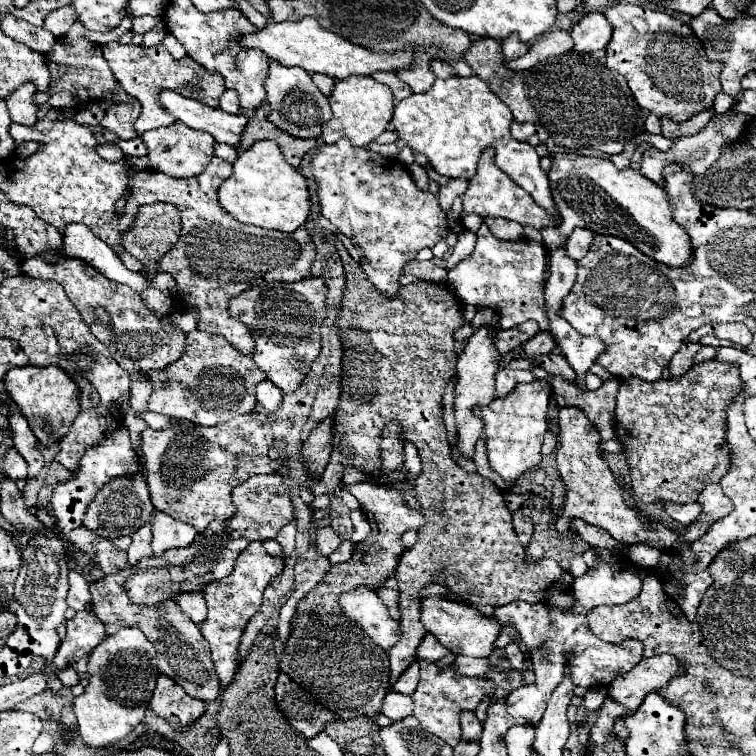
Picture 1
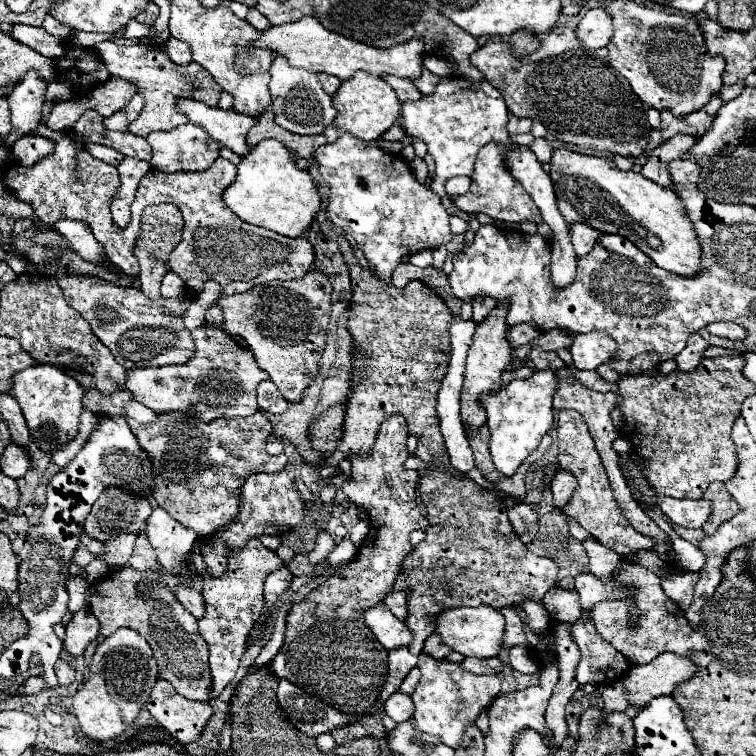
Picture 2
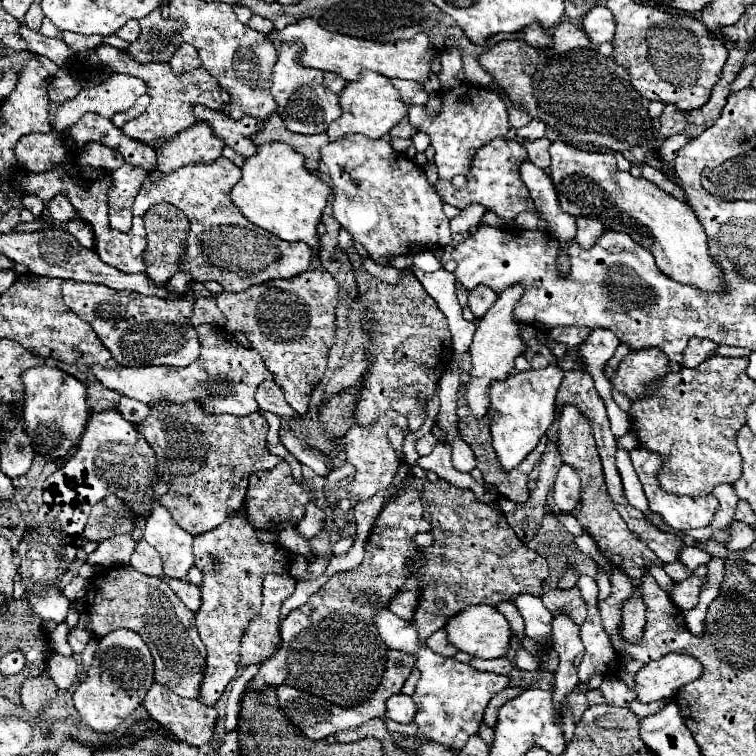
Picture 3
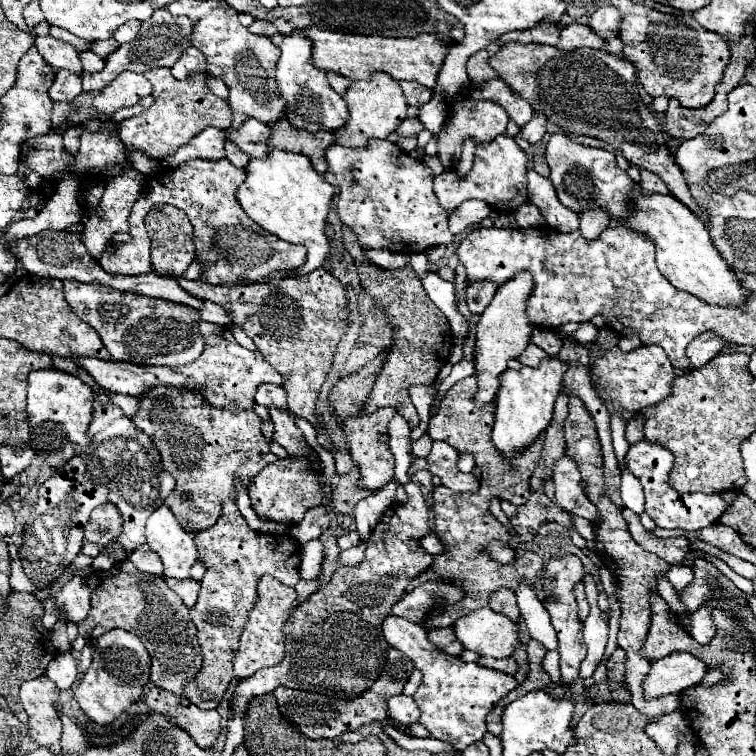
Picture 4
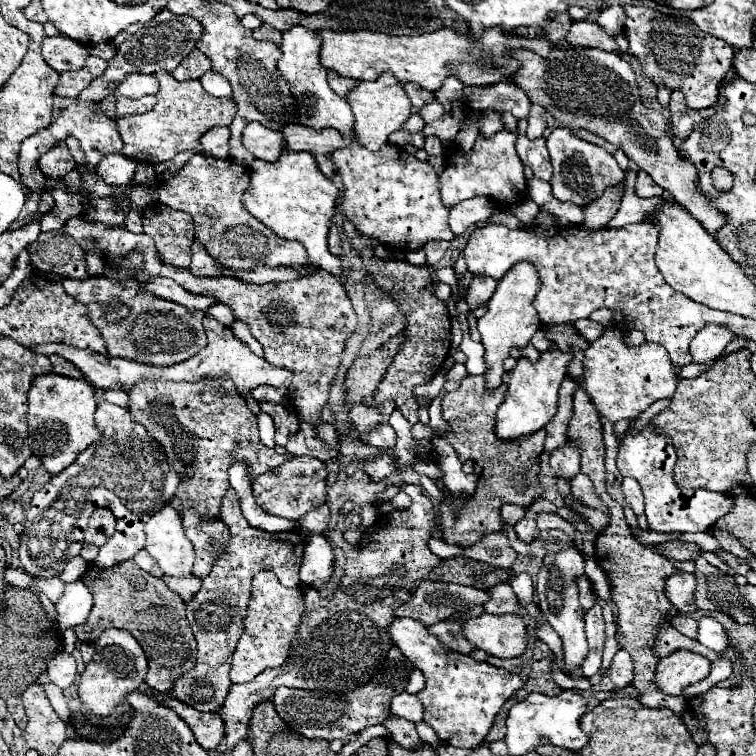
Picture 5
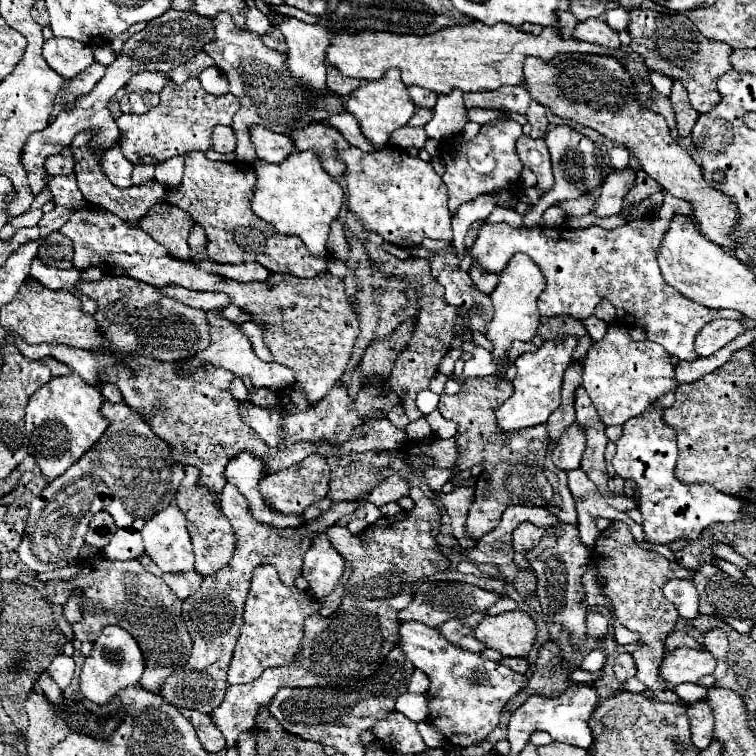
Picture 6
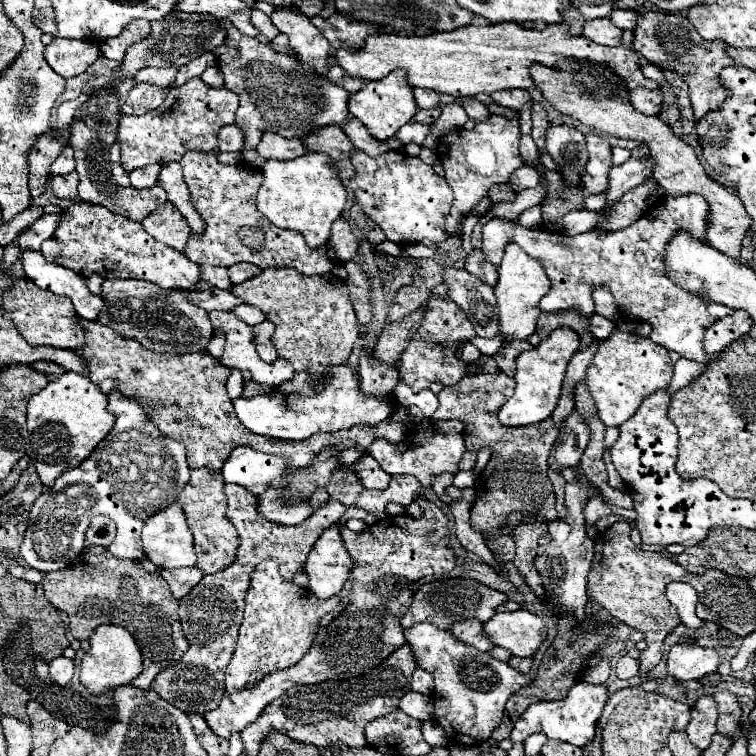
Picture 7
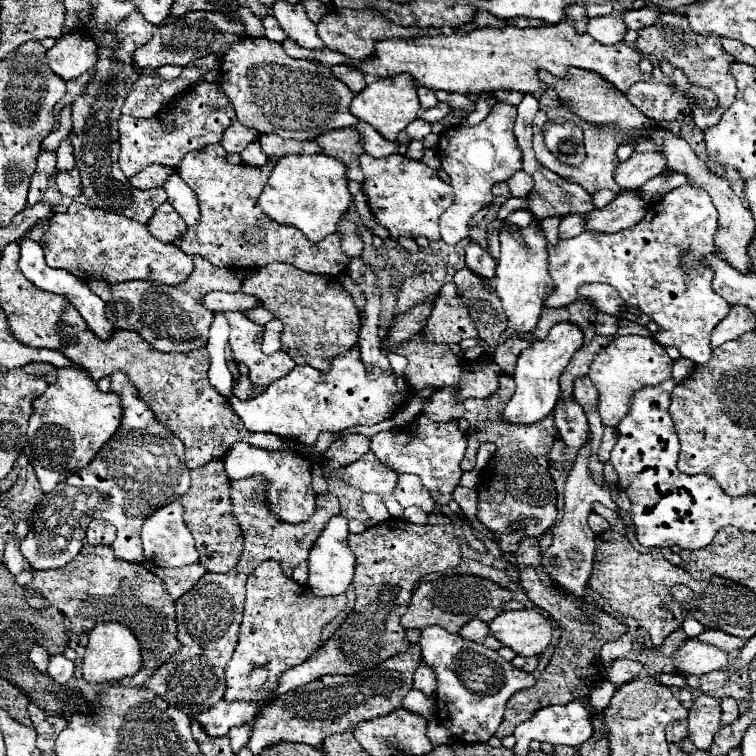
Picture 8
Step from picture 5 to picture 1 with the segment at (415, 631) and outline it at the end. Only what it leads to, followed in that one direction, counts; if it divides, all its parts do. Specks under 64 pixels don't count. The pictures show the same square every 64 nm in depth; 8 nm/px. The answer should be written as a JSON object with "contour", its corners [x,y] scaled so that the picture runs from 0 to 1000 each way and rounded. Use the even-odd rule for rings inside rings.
{"contour":[[[474,778],[463,786],[450,788],[452,810],[474,825],[503,857],[513,860],[532,844],[529,823],[519,820],[505,794],[487,778]],[[556,876],[556,881],[558,881],[558,897],[556,897],[550,915],[545,918],[548,947],[553,950],[553,955],[558,958],[558,963],[563,968],[579,974],[582,979],[587,979],[595,987],[603,987],[608,981],[608,971],[611,971],[608,942],[611,939],[627,942],[643,921],[651,923],[651,918],[656,915],[656,902],[648,897],[611,894],[598,881],[582,884],[574,876]]]}

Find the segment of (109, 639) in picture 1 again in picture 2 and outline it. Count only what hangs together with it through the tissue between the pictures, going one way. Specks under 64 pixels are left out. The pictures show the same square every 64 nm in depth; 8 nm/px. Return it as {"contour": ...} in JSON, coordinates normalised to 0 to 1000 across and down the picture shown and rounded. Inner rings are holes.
{"contour":[[[159,831],[148,841],[138,844],[130,852],[127,865],[122,870],[116,899],[98,918],[98,944],[106,952],[108,968],[122,979],[146,979],[146,976],[159,974],[159,968],[164,968],[164,963],[180,952],[180,947],[188,939],[188,934],[193,931],[196,915],[201,913],[201,905],[206,899],[209,899],[209,881],[206,881],[206,873],[201,868],[201,857],[180,833]]]}

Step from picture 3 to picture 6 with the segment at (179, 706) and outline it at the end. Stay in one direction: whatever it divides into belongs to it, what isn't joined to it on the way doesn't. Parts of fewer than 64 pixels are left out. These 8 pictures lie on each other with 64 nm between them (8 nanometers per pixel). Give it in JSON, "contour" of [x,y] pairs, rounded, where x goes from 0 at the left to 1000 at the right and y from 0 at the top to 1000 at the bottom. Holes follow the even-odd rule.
{"contour":[[[238,939],[238,942],[243,942],[243,947],[259,963],[259,971],[262,971],[272,995],[286,997],[286,995],[299,989],[296,974],[291,974],[291,966],[280,958],[280,950],[275,944],[267,944],[267,942],[259,942],[259,939]]]}

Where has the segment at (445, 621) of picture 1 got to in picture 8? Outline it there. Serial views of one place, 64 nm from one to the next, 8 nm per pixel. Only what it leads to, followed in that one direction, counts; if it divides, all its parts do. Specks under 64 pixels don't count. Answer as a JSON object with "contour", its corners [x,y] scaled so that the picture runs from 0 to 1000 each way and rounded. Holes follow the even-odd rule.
{"contour":[[[698,804],[664,810],[648,823],[648,836],[688,868],[714,868],[730,849],[730,823]]]}

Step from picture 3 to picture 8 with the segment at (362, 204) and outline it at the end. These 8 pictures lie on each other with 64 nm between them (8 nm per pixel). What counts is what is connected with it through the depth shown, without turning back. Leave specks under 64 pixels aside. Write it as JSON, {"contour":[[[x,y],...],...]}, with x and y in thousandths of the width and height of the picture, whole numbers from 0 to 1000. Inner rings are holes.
{"contour":[[[489,204],[476,206],[476,222],[484,233],[479,241],[481,257],[487,259],[489,278],[519,315],[526,312],[563,312],[566,317],[582,317],[579,291],[590,275],[598,272],[598,246],[590,243],[577,225],[556,212],[542,212],[529,204],[511,209],[495,209]]]}

